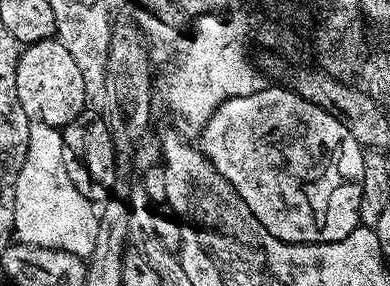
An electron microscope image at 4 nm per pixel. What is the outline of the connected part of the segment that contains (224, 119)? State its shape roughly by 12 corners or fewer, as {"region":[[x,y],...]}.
{"region":[[290,87],[229,98],[209,162],[290,244],[360,227],[365,149]]}

